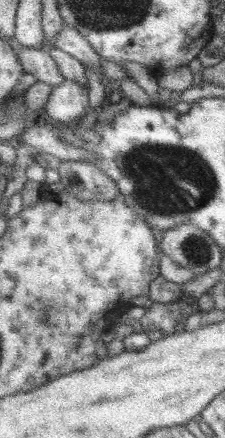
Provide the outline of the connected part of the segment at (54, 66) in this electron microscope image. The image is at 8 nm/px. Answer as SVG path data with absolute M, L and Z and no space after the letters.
M20 46L19 59L25 68L26 73L30 73L38 81L46 82L51 86L59 86L65 82L58 63L51 55L48 47L30 48Z

